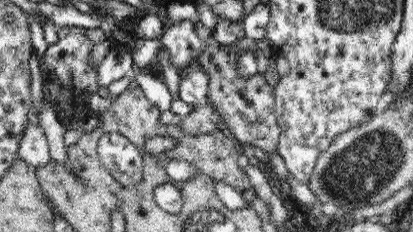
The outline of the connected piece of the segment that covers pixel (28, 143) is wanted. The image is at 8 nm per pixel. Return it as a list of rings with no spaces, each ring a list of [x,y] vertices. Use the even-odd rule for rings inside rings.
[[[26,122],[18,154],[26,163],[33,165],[35,169],[51,162],[46,136],[38,125]]]

